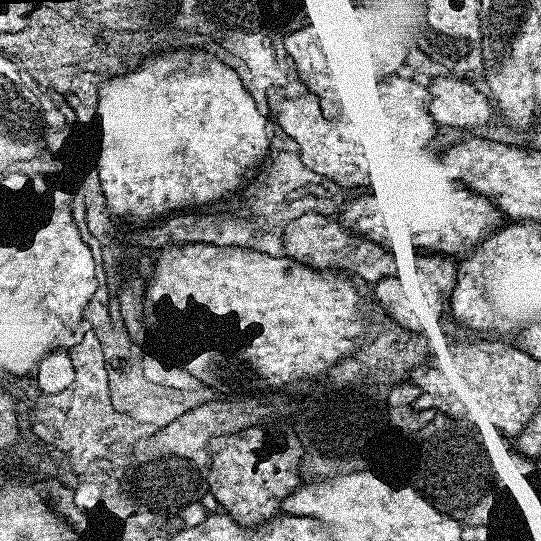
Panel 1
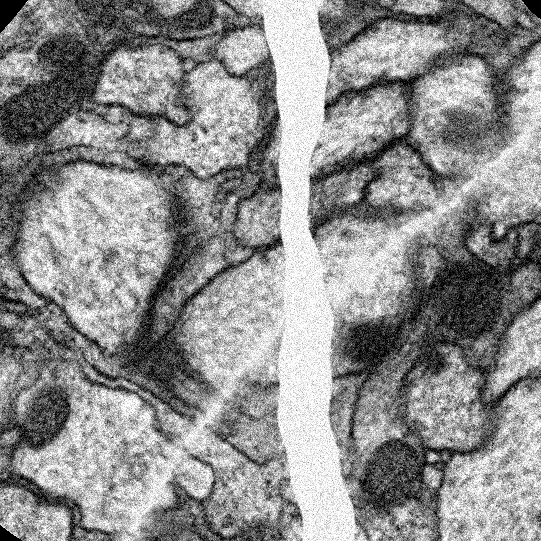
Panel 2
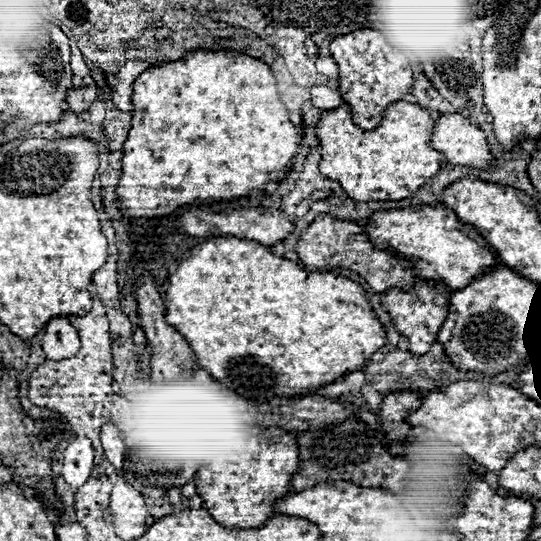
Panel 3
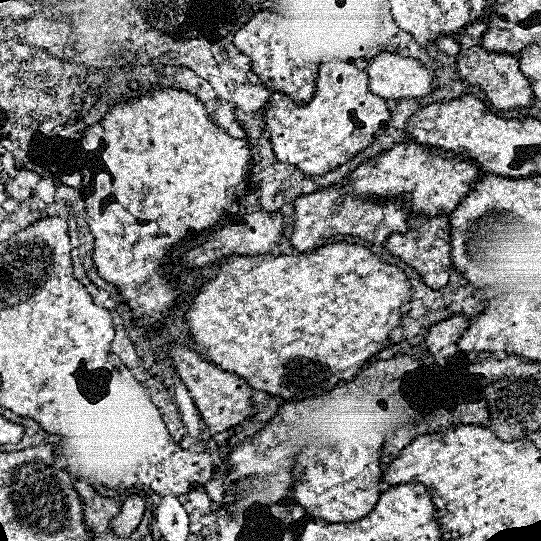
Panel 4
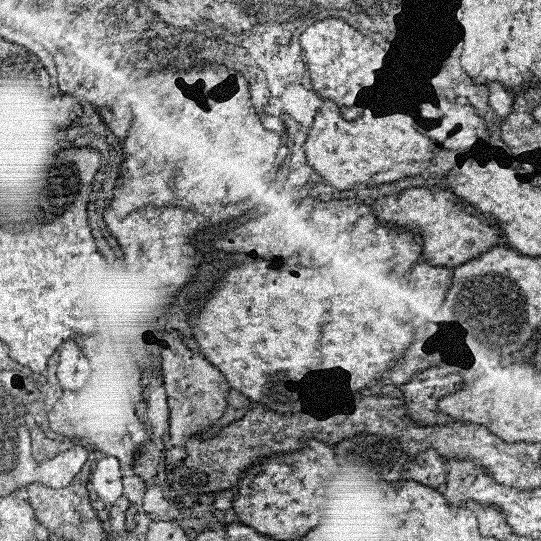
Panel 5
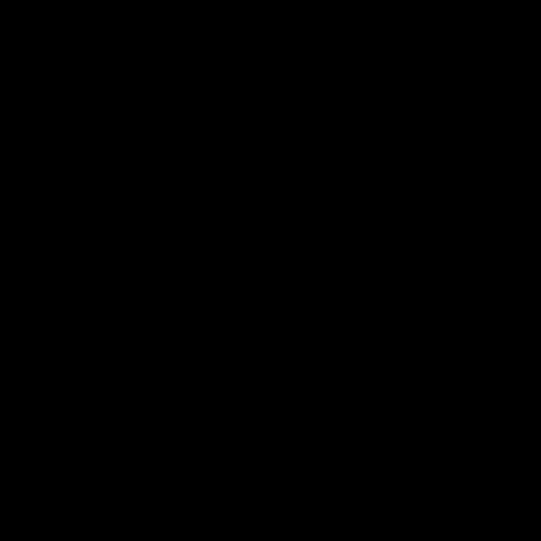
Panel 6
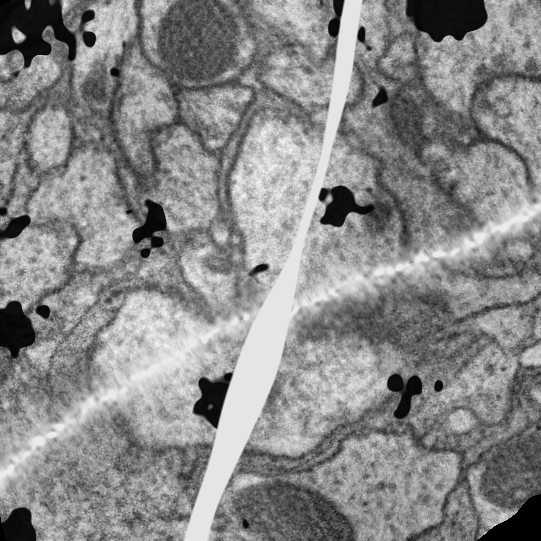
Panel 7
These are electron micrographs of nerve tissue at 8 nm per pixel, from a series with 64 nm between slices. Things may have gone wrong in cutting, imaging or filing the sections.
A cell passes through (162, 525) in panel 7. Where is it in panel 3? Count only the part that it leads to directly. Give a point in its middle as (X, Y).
(79, 101)

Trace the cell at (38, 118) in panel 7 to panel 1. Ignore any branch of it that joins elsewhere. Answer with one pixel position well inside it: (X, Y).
(453, 102)

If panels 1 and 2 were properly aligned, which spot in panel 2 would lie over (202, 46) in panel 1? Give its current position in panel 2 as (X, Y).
(39, 167)

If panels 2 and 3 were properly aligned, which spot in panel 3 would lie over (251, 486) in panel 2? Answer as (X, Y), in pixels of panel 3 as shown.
(88, 393)

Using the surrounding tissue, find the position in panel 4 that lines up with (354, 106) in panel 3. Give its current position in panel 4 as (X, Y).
(279, 86)

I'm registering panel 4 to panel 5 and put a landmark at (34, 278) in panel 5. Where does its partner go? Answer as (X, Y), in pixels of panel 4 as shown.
(40, 347)

